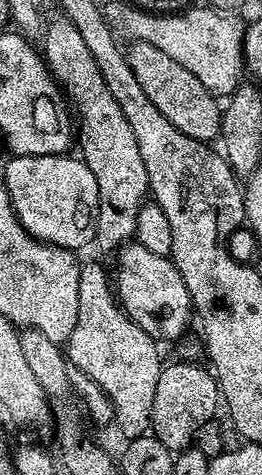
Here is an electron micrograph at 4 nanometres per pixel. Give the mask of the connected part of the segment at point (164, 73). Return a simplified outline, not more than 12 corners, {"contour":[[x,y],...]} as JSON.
{"contour":[[132,42],[127,62],[179,131],[216,140],[223,110],[165,52]]}

